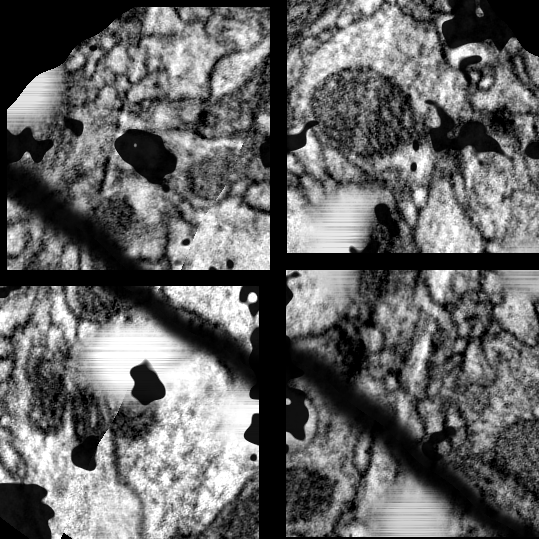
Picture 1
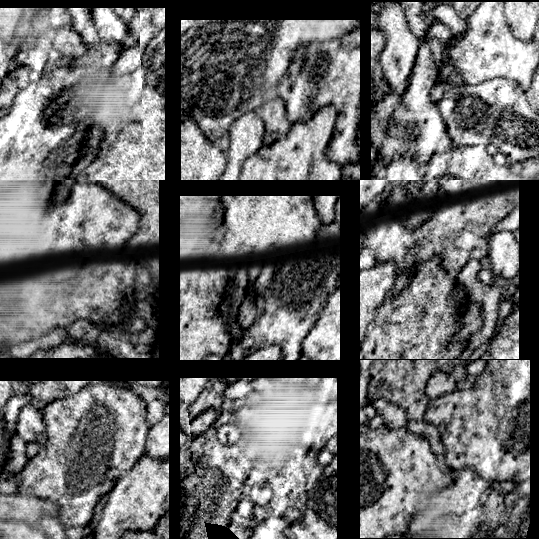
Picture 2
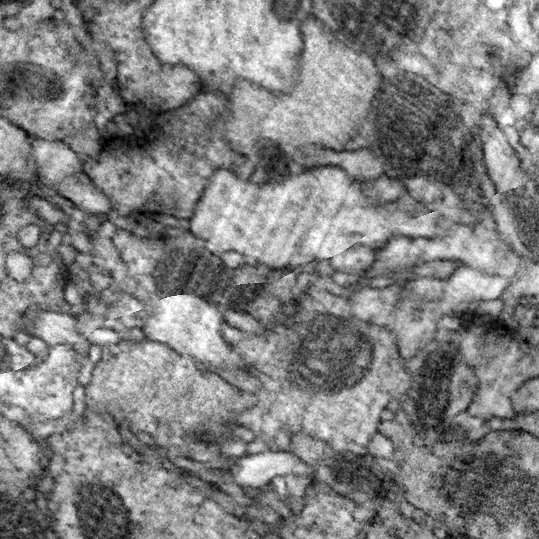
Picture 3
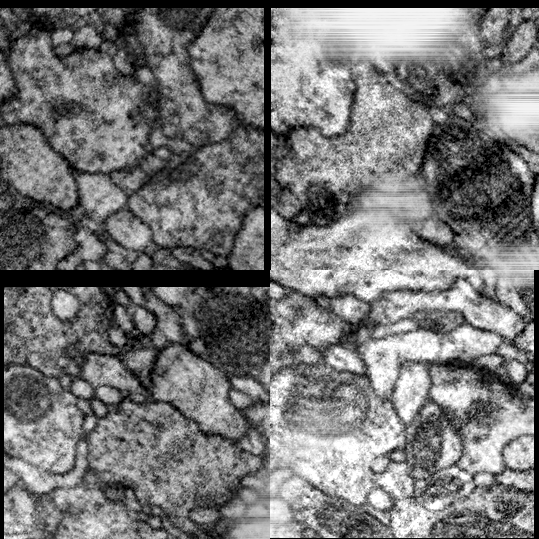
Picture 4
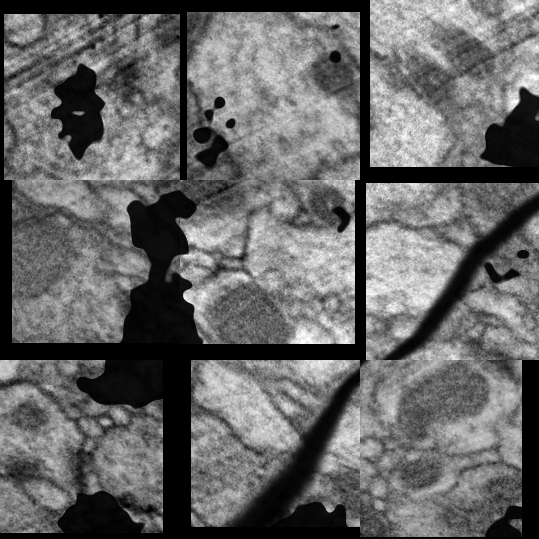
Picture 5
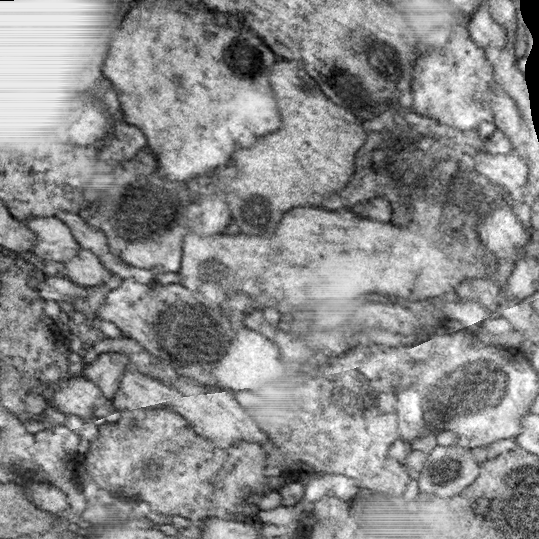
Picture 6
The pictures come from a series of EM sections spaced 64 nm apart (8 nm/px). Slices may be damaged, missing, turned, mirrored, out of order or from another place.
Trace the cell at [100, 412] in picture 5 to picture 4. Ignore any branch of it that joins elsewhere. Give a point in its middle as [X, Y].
[82, 390]

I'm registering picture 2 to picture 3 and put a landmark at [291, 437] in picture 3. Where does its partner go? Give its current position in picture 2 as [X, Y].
[482, 222]

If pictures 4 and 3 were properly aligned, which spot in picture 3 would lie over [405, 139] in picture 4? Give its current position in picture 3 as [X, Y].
[357, 96]

